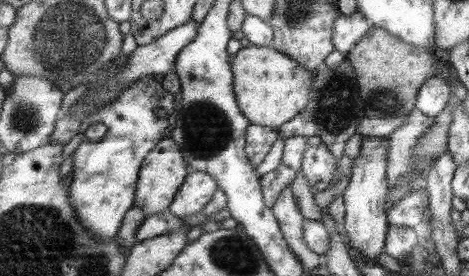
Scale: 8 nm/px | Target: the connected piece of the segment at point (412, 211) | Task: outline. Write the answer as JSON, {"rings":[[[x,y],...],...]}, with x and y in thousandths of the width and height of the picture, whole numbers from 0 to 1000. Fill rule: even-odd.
{"rings":[[[910,678],[906,688],[874,696],[853,736],[829,757],[829,812],[887,822],[893,808],[904,808],[915,743],[917,703]]]}

